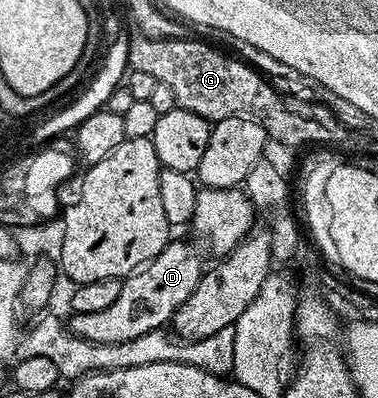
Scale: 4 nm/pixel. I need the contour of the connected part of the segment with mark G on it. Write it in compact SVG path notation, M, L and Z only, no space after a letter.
M139 32L132 34L128 38L130 47L126 53L129 69L154 76L160 84L168 84L177 109L196 112L196 116L211 124L229 118L252 120L264 128L271 143L279 142L282 146L322 148L329 140L330 130L320 119L293 110L298 108L271 88L269 82L241 58L226 55L206 42L194 42L193 37L166 40L149 39Z

